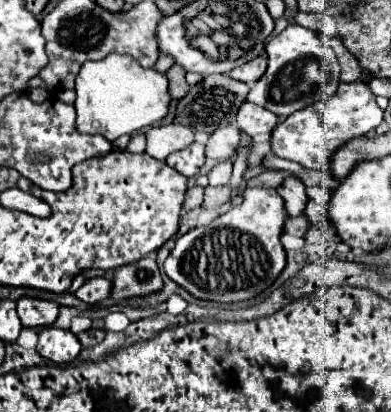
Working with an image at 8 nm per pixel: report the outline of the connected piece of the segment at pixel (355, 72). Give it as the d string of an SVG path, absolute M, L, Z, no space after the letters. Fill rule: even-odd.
M334 37L330 45L332 45L334 53L338 55L338 61L340 61L340 67L342 67L340 81L346 81L346 83L358 81L360 79L360 63L358 63L358 59L354 59L354 55L350 55L350 51L346 51L340 37Z

